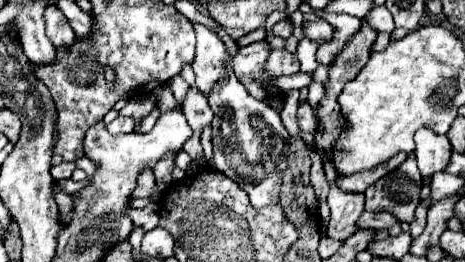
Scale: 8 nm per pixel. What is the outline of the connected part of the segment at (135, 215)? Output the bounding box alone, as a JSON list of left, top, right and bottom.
[128,204,158,234]

